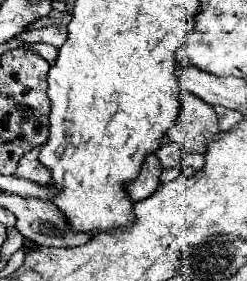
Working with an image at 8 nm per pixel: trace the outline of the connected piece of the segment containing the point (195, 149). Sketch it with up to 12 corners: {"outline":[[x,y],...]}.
{"outline":[[184,91],[170,141],[206,153],[206,133],[218,133],[214,107]]}

